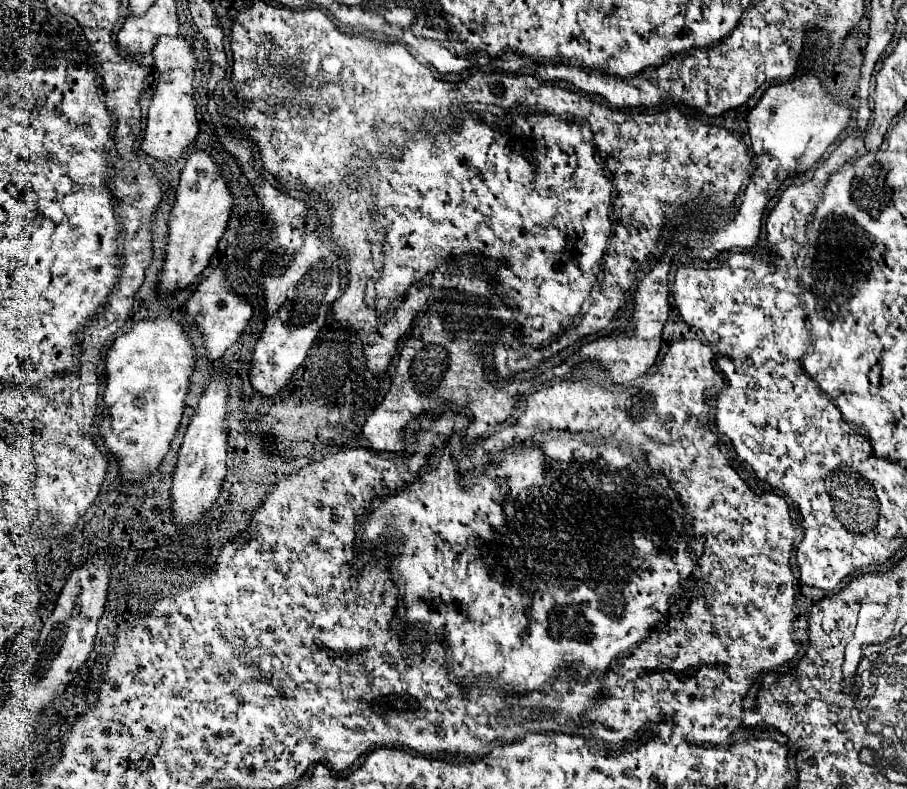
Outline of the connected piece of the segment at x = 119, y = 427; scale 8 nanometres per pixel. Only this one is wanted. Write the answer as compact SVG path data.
M163 312L153 320L137 320L133 328L119 336L113 342L109 354L109 388L105 392L105 406L107 414L101 422L101 436L107 448L121 464L121 476L125 482L143 480L149 472L153 472L163 456L169 450L169 442L179 428L183 410L185 410L185 396L189 390L189 378L195 372L195 358L197 348L191 342L183 324L173 320L171 312Z

